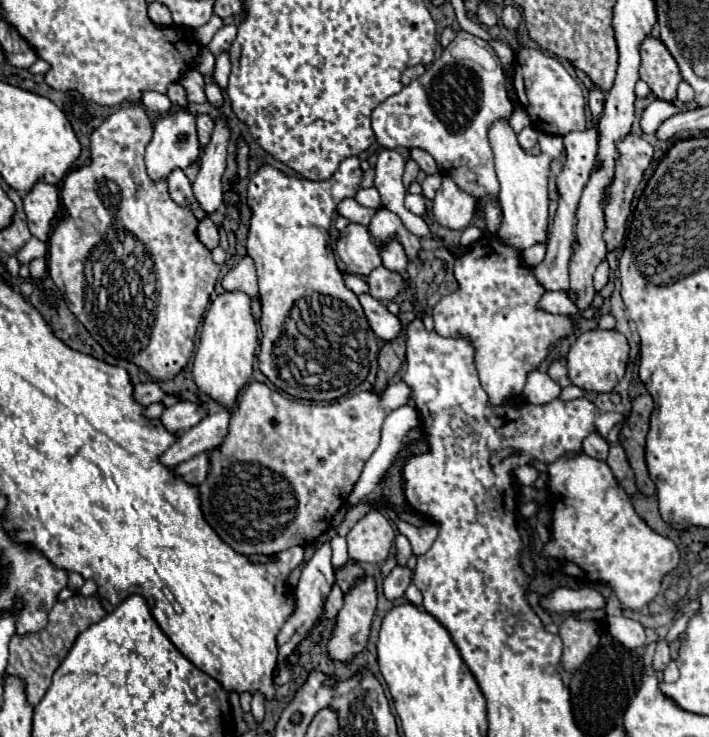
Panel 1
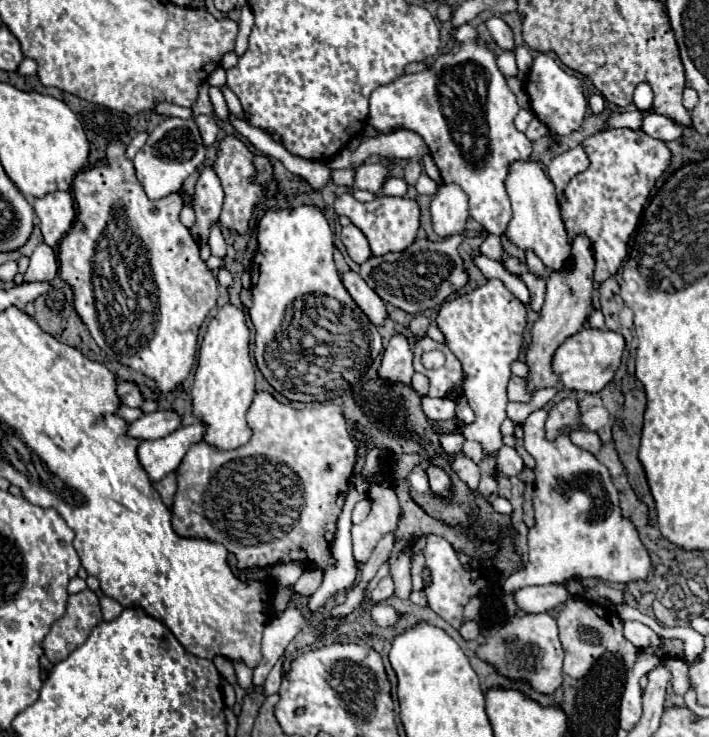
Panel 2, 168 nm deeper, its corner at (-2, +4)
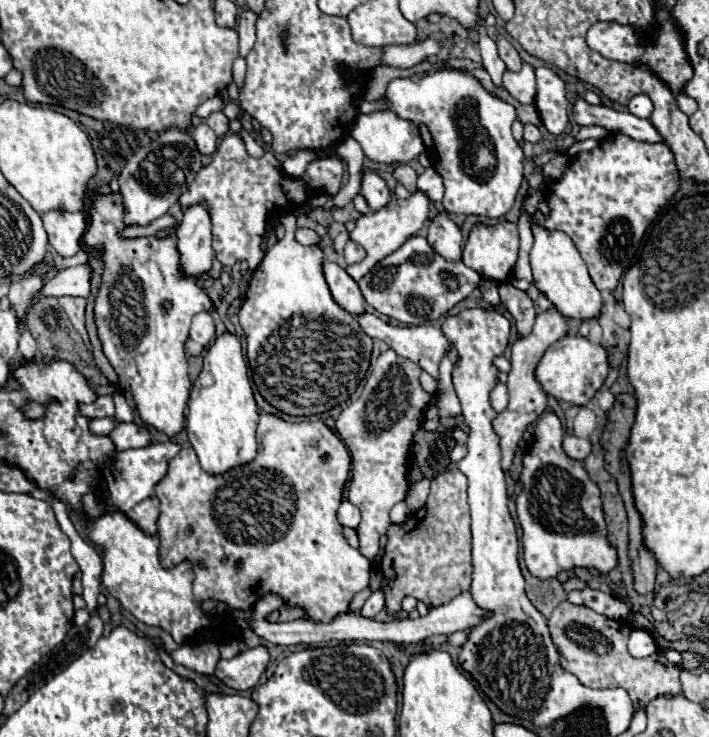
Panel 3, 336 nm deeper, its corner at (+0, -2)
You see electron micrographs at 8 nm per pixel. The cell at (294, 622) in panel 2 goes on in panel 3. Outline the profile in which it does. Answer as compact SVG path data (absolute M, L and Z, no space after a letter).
M257 646L257 648L237 654L231 660L219 660L213 676L225 686L229 686L237 692L245 692L245 690L255 688L259 676L267 668L267 664L269 664L267 648Z

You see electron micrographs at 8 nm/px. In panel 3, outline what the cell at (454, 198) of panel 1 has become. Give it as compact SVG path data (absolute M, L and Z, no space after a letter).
M439 214L431 220L427 240L433 246L433 250L441 254L445 260L461 262L463 236L459 232L459 226L453 220L449 220L445 214Z

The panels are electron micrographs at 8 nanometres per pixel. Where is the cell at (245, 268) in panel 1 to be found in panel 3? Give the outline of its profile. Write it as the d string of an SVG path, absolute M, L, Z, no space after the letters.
M195 204L185 210L185 216L177 226L175 236L179 270L189 278L197 278L199 274L209 272L215 254L211 248L211 220L207 208Z

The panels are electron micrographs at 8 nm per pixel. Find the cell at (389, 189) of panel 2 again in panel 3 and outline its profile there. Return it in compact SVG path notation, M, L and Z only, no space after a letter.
M363 172L363 178L361 178L361 194L365 196L365 200L367 200L367 204L369 204L369 208L373 212L379 210L379 208L383 208L389 202L389 198L391 198L389 186L375 172Z

